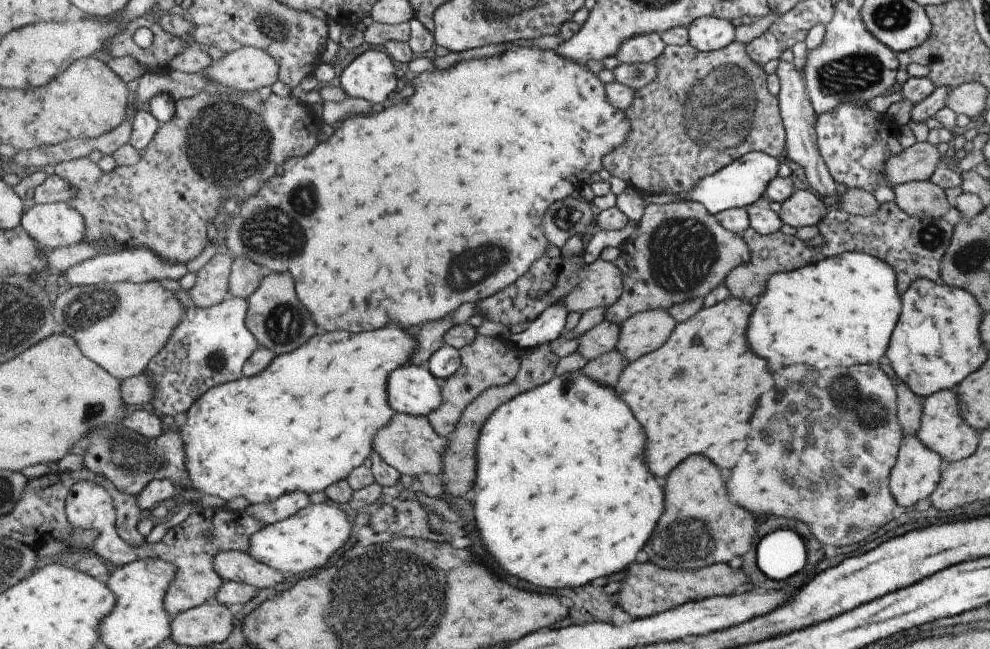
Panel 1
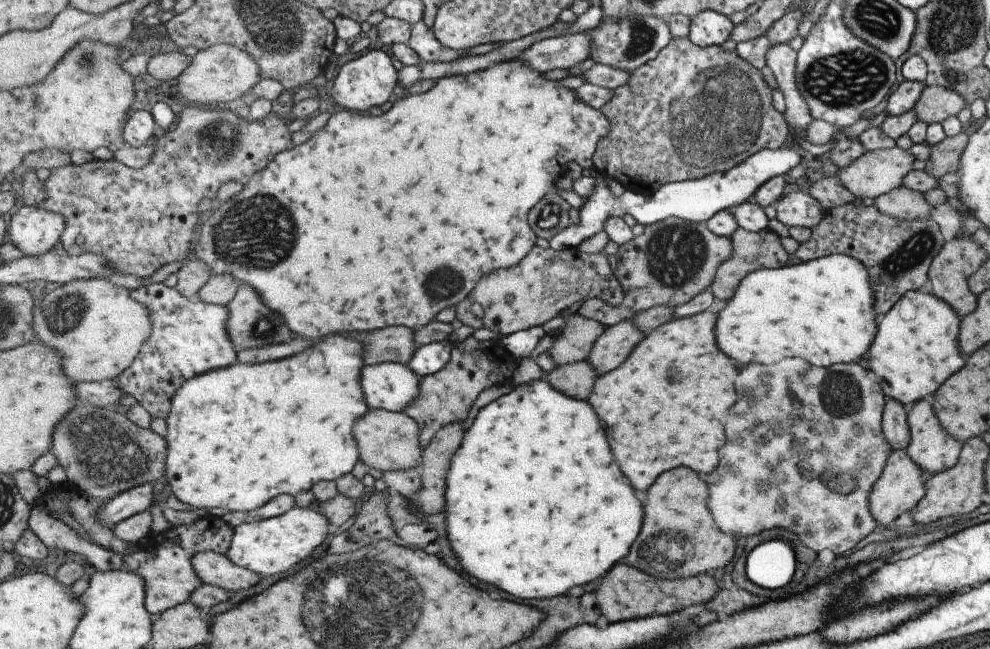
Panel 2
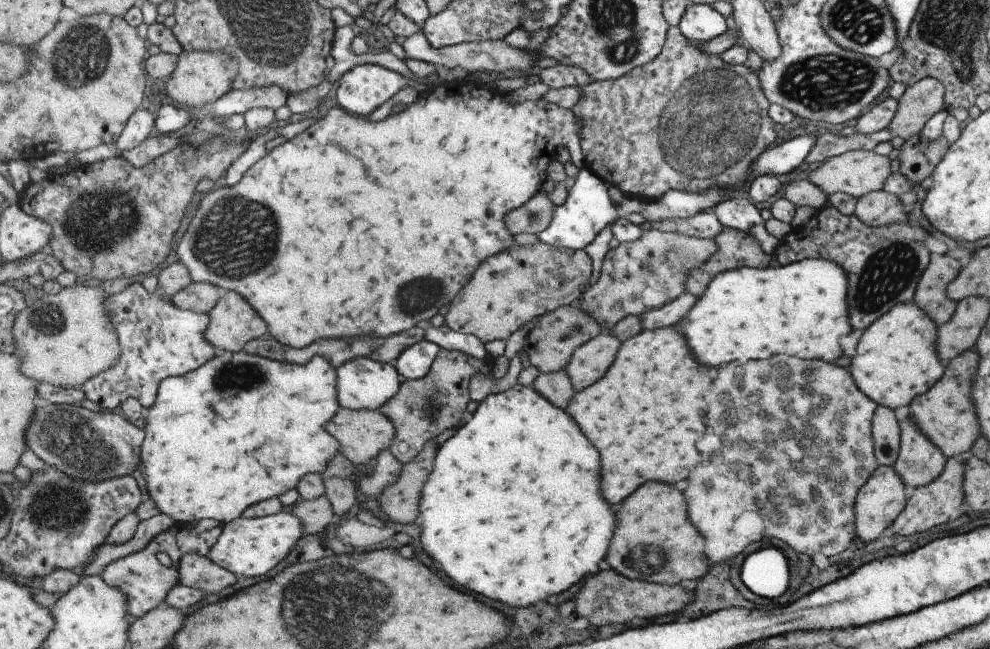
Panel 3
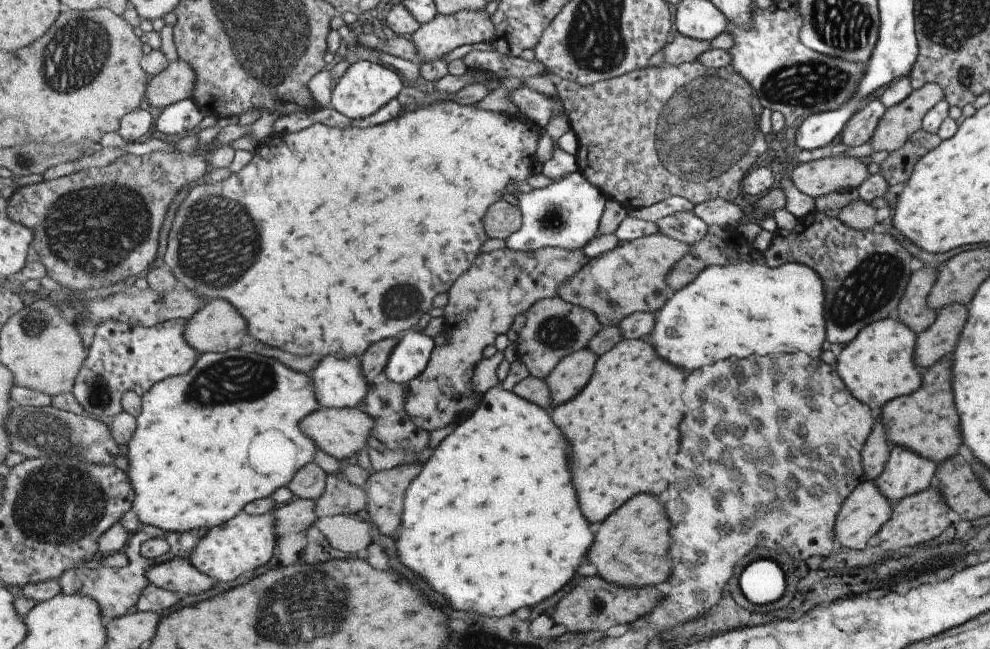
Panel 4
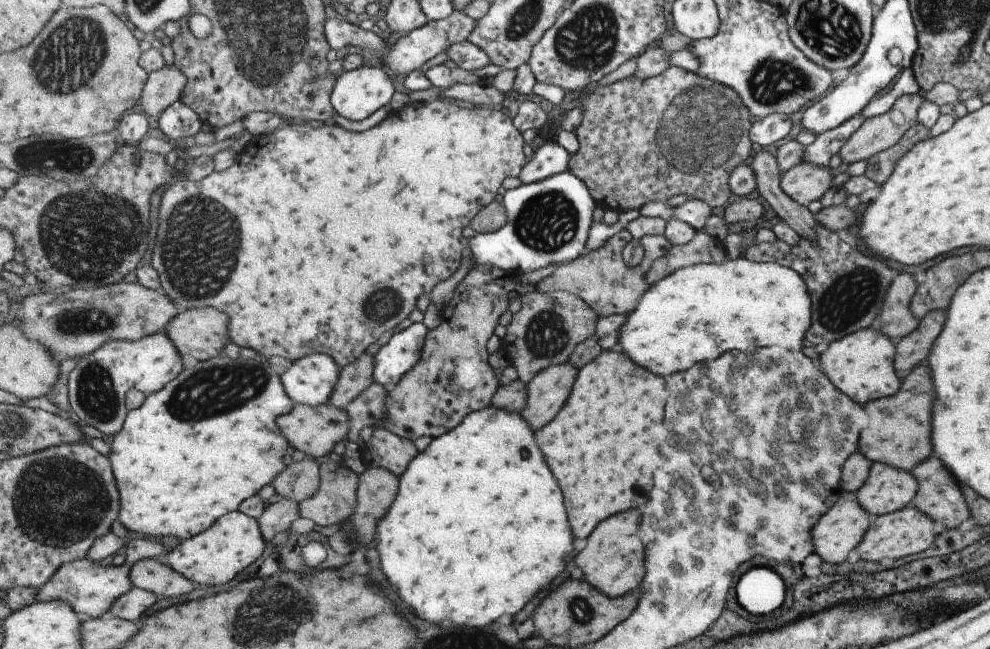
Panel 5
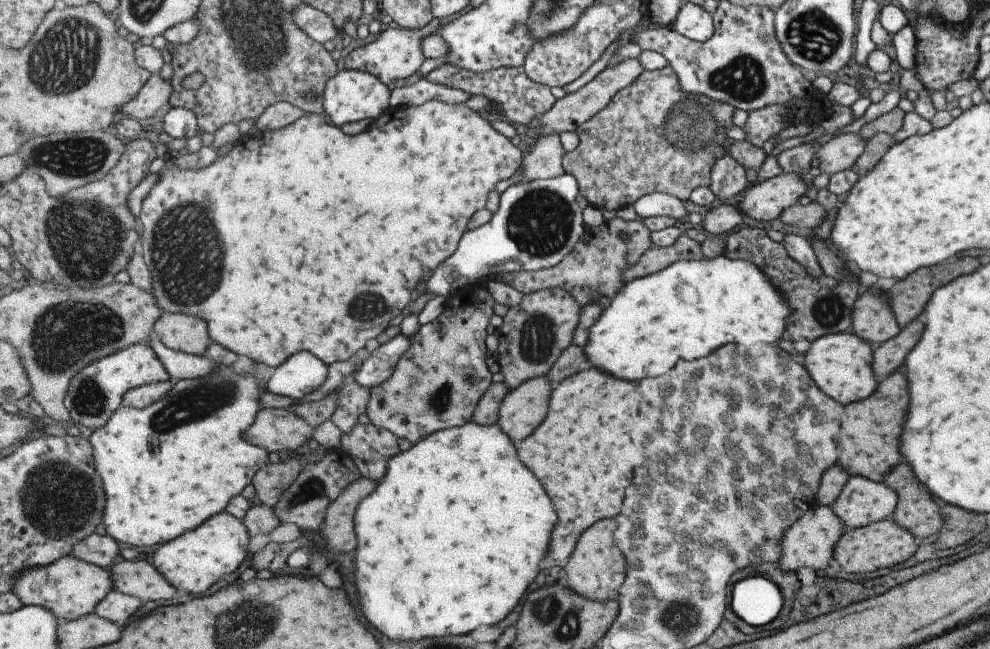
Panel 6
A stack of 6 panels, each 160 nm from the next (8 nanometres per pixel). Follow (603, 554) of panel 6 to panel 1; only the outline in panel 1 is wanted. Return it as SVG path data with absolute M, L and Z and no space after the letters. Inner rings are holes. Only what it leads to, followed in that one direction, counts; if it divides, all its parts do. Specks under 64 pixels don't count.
M706 456L687 457L670 470L663 479L664 511L657 521L655 530L645 544L643 552L649 562L669 570L693 570L715 563L727 563L733 556L741 556L749 550L749 542L755 534L755 520L747 509L732 503L726 495L727 474L707 460Z

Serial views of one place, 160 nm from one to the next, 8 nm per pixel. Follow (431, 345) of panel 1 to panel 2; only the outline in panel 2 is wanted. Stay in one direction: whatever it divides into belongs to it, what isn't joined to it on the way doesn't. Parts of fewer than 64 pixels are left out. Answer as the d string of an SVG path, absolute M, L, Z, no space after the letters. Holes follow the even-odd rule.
M387 327L365 332L365 334L357 334L355 339L366 344L364 361L367 365L408 364L419 350L416 332L416 329L409 327Z

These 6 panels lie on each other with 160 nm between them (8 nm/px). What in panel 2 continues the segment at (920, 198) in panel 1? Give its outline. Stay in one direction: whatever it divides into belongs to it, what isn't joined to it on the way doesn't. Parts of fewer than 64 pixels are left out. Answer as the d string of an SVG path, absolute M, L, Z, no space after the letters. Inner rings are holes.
M903 185L879 195L873 205L884 215L908 221L926 219L933 210L933 207L926 201L922 192Z

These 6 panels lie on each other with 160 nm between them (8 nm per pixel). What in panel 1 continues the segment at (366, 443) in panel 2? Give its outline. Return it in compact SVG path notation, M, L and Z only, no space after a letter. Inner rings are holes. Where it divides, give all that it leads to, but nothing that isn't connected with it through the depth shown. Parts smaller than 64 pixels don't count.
M396 412L390 425L378 433L375 451L400 474L443 474L446 469L443 458L450 448L450 440L451 438L444 437L435 430L428 416Z

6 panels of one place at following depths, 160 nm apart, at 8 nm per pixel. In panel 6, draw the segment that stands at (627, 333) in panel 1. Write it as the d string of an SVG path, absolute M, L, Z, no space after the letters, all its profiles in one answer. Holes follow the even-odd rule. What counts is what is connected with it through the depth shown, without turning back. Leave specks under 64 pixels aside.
M546 375L525 381L507 395L497 423L515 442L525 440L547 418L554 390Z

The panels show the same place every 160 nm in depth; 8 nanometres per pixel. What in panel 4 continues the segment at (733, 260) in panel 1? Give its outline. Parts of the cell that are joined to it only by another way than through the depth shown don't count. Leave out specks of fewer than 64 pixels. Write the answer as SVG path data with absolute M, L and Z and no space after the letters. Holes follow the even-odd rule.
M659 232L642 236L630 241L618 241L615 248L591 257L586 266L560 289L561 298L571 304L583 307L597 316L601 327L618 325L625 317L633 313L653 313L658 311L673 294L667 286L666 274L670 268L691 250L691 245L669 238Z

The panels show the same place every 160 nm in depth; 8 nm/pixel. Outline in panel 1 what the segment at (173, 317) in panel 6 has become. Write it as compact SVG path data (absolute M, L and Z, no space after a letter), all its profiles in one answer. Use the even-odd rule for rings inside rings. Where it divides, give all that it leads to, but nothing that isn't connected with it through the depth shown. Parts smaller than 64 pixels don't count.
M272 272L263 279L260 287L250 296L248 301L250 302L248 327L259 339L261 346L267 347L277 355L297 350L299 346L307 344L317 332L311 311L307 310L307 306L299 298L295 280L289 272L283 272L283 274Z

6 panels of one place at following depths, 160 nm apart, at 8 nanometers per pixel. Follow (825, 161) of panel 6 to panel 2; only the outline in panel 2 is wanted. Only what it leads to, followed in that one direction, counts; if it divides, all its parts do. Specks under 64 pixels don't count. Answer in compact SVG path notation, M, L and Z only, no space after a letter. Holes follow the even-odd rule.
M927 85L911 108L916 112L916 121L940 123L944 118L956 115L959 110L967 107L966 100L952 90Z

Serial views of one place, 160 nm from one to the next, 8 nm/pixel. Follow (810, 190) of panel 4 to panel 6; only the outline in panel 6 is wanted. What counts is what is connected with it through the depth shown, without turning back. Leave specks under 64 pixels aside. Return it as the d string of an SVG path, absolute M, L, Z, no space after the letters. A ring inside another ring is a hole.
M781 172L759 184L753 184L751 188L747 187L743 200L735 208L742 214L744 221L748 218L760 221L773 220L780 215L783 209L797 203L808 188L809 184L805 183L798 174Z

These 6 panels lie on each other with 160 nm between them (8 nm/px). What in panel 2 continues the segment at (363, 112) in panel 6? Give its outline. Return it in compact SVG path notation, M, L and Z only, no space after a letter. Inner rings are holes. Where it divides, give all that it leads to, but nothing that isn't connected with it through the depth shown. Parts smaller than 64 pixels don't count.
M372 50L342 65L331 86L330 96L333 102L343 109L367 112L369 108L389 106L392 103L393 90L399 82L399 74L393 66L392 56L385 50Z

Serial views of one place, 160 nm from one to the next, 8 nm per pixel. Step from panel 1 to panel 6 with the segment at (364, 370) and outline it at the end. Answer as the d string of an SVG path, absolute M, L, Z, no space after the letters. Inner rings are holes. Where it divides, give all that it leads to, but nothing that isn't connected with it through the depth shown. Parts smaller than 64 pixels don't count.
M217 365L216 369L209 374L194 379L179 379L175 381L174 387L168 395L165 395L157 402L150 404L147 408L136 409L121 405L118 412L111 417L111 420L101 429L95 430L90 438L94 446L94 457L98 473L104 480L105 492L107 493L106 512L104 513L104 524L107 534L113 535L123 546L153 546L153 544L167 544L184 534L198 529L205 521L217 516L226 510L233 498L239 496L249 484L253 484L254 478L261 469L270 465L269 451L255 442L246 438L246 434L254 425L255 419L261 410L265 409L262 405L262 395L266 386L261 386L257 380L255 368L248 373L237 374L231 366Z

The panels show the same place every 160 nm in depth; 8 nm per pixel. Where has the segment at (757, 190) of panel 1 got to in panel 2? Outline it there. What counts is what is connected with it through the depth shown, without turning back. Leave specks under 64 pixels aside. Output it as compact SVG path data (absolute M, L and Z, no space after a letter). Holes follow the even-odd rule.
M778 148L778 149L759 149L755 151L751 156L748 156L731 167L728 171L711 173L698 179L685 179L684 181L675 181L667 183L656 188L652 192L638 192L629 191L625 189L620 195L615 196L610 193L610 190L606 187L606 184L602 181L603 177L599 174L593 174L596 180L596 186L593 190L593 194L585 199L585 202L581 208L579 208L579 223L575 226L570 226L565 229L565 232L561 232L549 241L550 247L555 251L561 252L565 249L571 249L573 247L579 247L582 242L585 242L587 238L593 236L596 232L602 229L602 226L606 222L606 218L610 216L622 217L623 215L630 214L637 224L651 224L667 217L677 217L686 221L697 221L705 223L709 220L717 211L736 207L738 204L745 202L753 198L755 191L764 182L767 182L770 178L785 175L786 172L793 168L799 162L799 155L796 154L791 148Z

